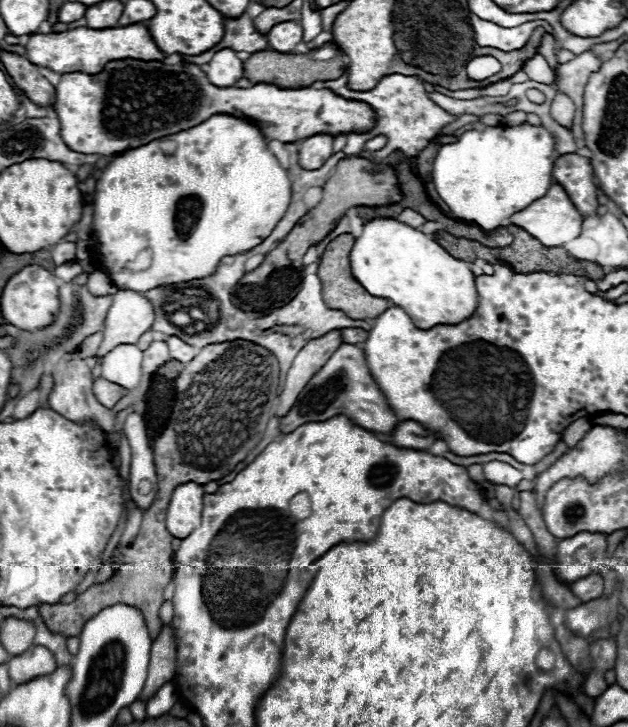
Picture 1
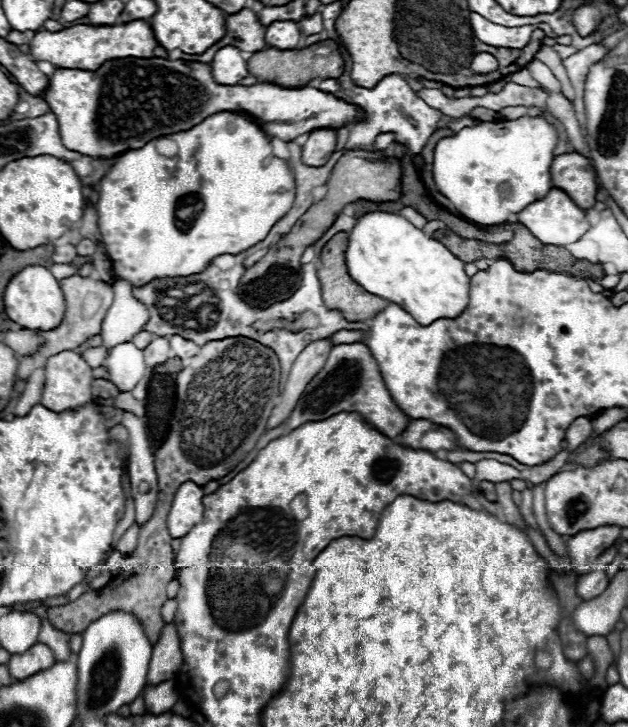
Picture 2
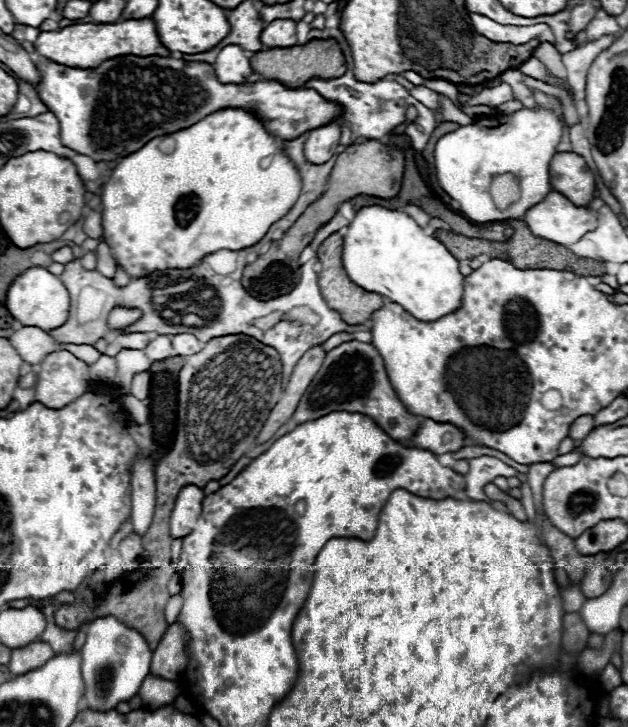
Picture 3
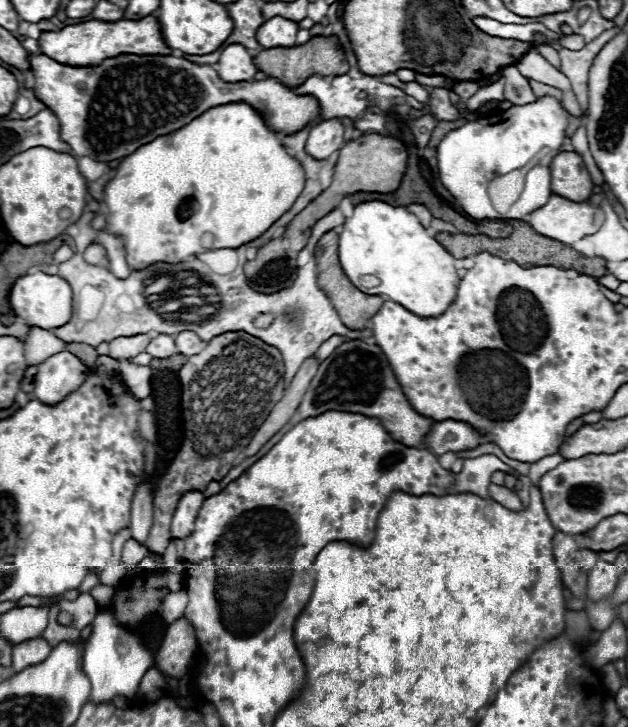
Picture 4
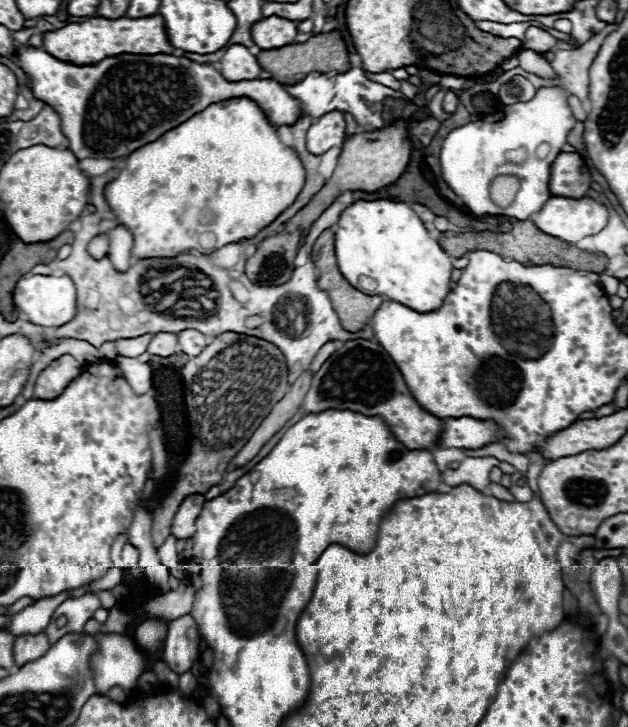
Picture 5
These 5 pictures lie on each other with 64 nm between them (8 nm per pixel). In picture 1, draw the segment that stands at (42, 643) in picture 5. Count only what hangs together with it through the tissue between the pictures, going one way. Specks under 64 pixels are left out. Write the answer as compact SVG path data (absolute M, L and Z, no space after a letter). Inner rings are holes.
M32 646L24 654L14 656L8 662L8 668L10 668L12 684L18 686L18 684L30 682L32 678L52 674L56 670L56 660L54 660L54 656L52 656L52 652L48 648Z

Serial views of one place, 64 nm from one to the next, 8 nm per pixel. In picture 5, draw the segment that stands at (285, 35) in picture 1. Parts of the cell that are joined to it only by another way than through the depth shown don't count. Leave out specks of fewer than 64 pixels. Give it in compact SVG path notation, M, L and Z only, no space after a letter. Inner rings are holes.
M268 16L252 26L252 40L268 50L268 48L282 48L288 44L294 44L294 38L298 34L294 20L286 20L280 16Z

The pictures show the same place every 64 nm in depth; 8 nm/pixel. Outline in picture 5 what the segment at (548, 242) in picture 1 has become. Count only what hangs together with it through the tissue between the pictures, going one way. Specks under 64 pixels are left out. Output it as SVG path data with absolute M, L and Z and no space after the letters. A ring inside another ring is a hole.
M552 196L542 210L530 216L530 220L544 234L560 238L566 244L574 244L600 232L608 222L608 210L592 198L574 200Z

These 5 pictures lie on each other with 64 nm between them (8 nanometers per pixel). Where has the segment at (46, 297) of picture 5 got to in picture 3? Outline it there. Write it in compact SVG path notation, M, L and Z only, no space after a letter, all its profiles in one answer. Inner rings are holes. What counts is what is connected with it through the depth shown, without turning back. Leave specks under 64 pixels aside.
M34 266L22 272L10 284L6 292L6 308L12 314L12 318L18 320L22 326L38 326L48 332L48 330L62 326L62 322L66 322L68 308L70 308L70 296L58 276L50 274L46 268Z

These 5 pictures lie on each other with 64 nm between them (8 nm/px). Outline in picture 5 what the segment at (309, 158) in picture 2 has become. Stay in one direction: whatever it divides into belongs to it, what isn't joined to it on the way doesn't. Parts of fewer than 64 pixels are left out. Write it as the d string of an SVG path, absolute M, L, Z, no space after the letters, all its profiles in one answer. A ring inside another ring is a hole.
M330 112L318 118L308 134L306 134L306 148L314 156L322 156L334 146L342 146L346 140L346 122L342 112Z

